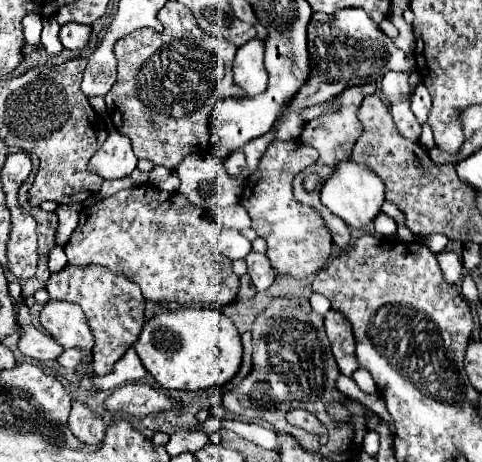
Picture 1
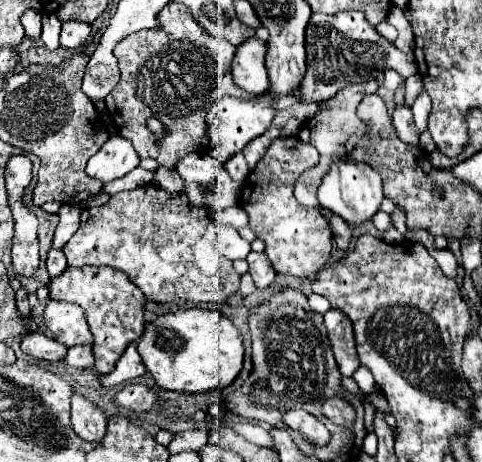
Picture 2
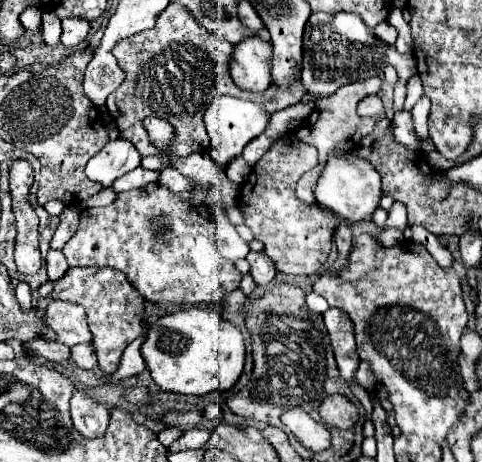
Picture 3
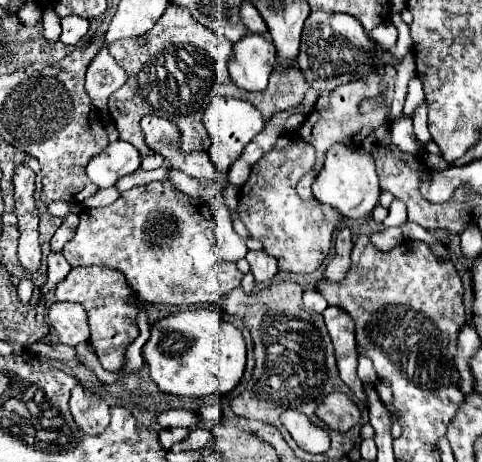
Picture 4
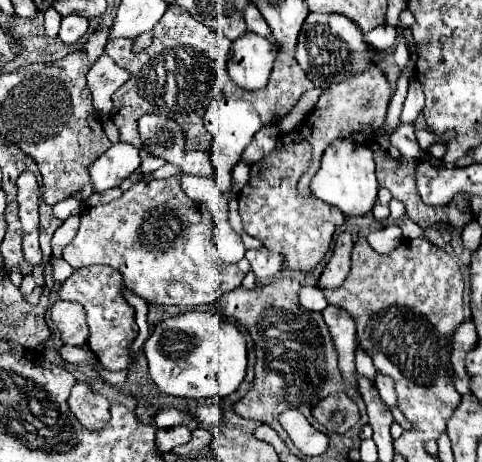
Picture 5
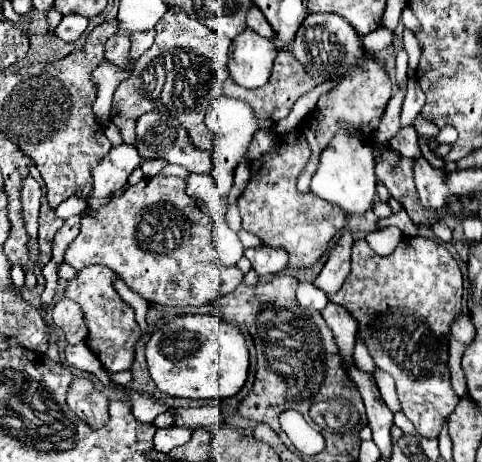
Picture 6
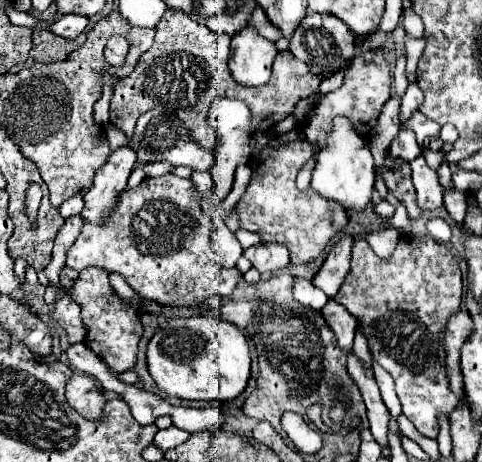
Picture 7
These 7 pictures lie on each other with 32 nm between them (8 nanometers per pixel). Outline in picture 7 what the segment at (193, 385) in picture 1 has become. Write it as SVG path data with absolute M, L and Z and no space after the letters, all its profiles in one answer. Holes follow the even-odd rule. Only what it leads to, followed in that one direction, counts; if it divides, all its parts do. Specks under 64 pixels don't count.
M218 316L172 318L148 344L148 372L168 396L194 400L234 400L250 380L250 346L244 332Z

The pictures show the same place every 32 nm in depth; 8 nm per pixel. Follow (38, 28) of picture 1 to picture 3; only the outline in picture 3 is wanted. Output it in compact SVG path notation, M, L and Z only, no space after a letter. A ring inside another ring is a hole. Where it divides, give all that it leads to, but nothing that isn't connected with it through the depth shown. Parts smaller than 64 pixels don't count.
M28 6L22 14L20 14L20 22L26 30L38 30L40 28L40 16L42 12L36 6Z

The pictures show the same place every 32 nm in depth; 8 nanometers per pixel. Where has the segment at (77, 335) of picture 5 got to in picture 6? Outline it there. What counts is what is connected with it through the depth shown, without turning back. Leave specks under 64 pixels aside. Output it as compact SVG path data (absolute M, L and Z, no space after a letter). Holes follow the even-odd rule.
M62 298L54 304L52 322L64 330L68 344L80 344L88 336L88 328L84 324L80 304L76 304L68 298Z

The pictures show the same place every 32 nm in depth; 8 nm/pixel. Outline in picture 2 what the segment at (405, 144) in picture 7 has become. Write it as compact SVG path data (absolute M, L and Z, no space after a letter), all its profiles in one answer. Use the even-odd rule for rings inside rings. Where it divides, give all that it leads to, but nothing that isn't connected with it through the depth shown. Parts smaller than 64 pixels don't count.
M396 106L392 120L394 120L394 128L396 128L396 134L400 136L400 140L404 140L404 144L418 146L418 130L416 130L416 126L414 126L410 108L406 108L406 106Z

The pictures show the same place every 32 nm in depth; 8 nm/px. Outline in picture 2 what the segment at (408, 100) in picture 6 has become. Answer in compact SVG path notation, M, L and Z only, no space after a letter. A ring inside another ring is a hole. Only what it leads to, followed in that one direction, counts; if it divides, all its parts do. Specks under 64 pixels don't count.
M416 73L406 79L405 104L408 107L411 107L411 105L414 103L422 88L423 82L420 74Z

